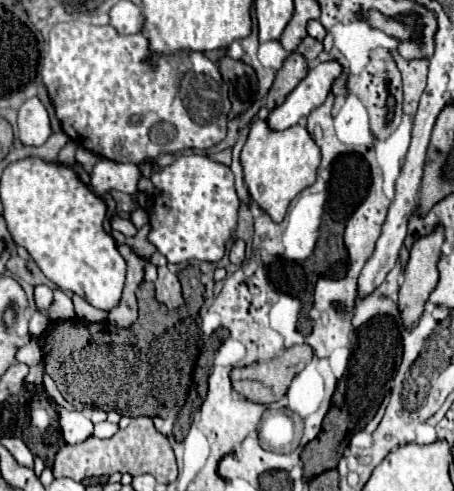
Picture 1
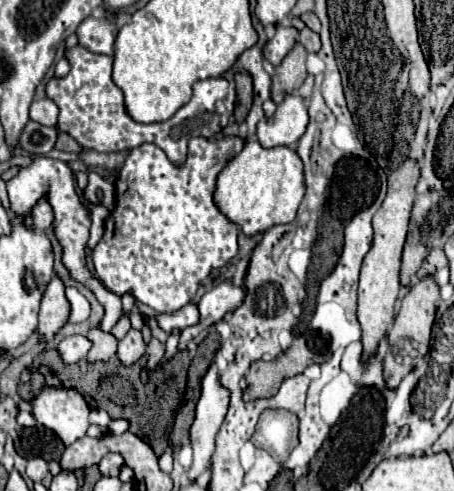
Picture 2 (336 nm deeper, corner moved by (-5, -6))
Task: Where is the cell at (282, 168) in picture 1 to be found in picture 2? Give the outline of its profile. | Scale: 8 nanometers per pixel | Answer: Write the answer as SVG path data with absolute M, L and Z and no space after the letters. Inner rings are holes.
M249 140L245 148L235 158L231 158L217 176L213 200L219 212L229 222L239 226L245 236L255 236L257 232L265 232L271 226L291 222L297 214L303 194L303 164L297 152L287 146L263 148L259 142Z

